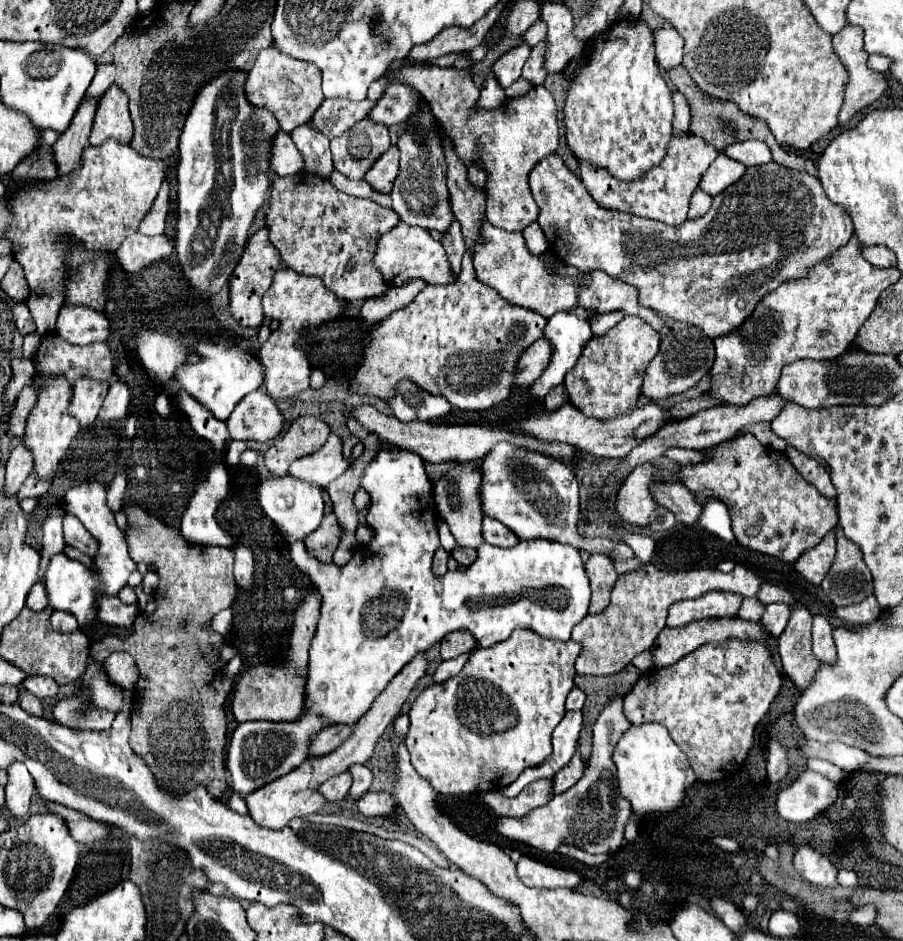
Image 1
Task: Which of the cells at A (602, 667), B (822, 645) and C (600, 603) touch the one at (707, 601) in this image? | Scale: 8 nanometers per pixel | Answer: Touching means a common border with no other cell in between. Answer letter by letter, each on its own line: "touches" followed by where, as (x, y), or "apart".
A: touches (700, 596)
B: apart
C: apart

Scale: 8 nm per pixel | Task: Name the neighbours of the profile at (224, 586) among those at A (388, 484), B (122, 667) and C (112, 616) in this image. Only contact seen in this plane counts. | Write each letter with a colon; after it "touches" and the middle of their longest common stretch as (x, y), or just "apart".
A: touches (224, 760)
B: touches (133, 660)
C: touches (134, 619)

